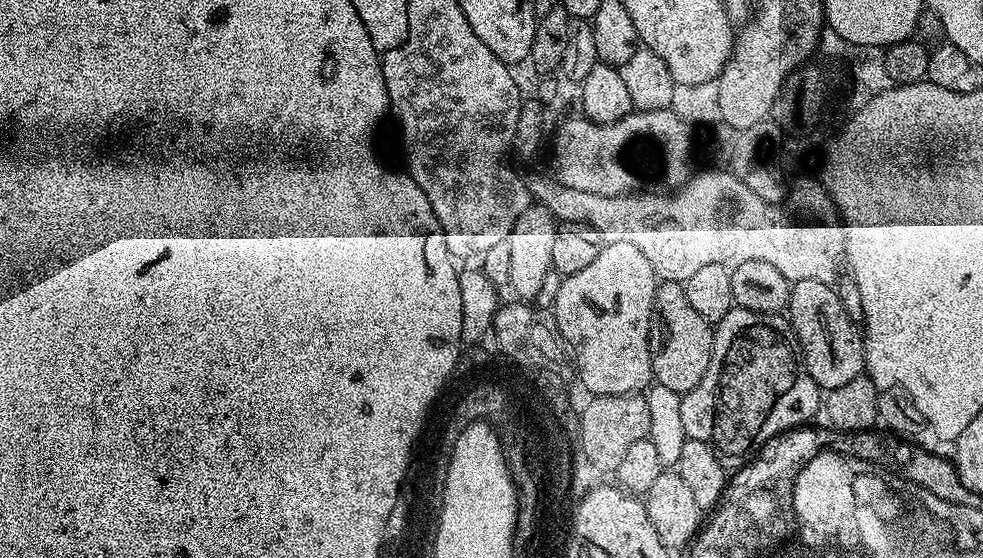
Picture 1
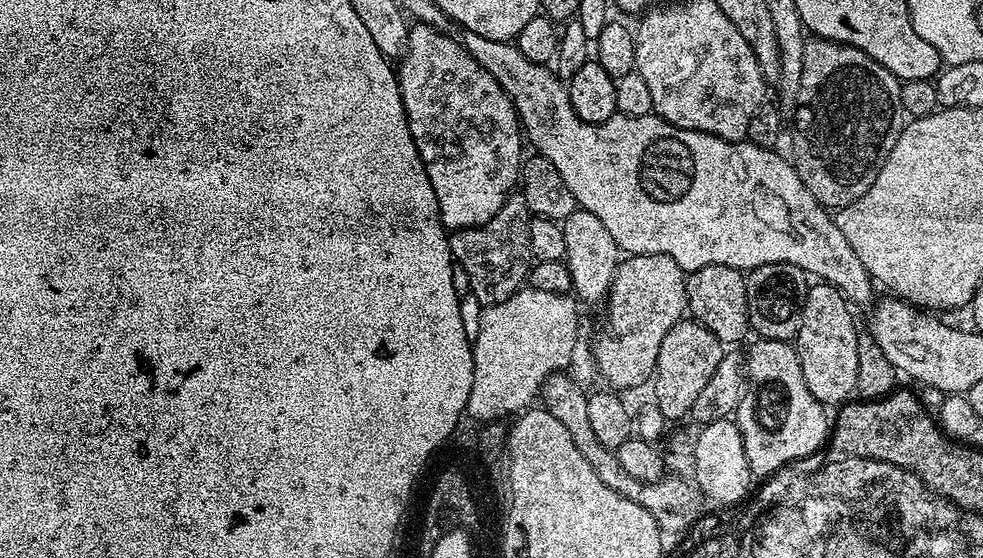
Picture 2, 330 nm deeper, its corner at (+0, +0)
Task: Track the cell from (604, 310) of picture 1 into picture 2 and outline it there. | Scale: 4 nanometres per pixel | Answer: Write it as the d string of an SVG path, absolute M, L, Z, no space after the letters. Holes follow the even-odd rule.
M642 254L628 256L616 265L616 273L612 276L606 293L608 304L608 321L604 328L608 333L601 340L592 344L592 356L596 359L596 368L604 375L605 385L613 389L640 388L644 383L653 379L658 350L662 350L662 338L670 334L670 330L682 319L686 312L686 274L666 254Z

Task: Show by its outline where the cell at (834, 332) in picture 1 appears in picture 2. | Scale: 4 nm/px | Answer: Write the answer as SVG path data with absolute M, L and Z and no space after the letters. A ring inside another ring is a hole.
M816 282L804 299L802 322L794 341L802 378L810 386L810 394L825 406L843 405L853 399L858 382L858 329L852 321L853 309L834 286Z

